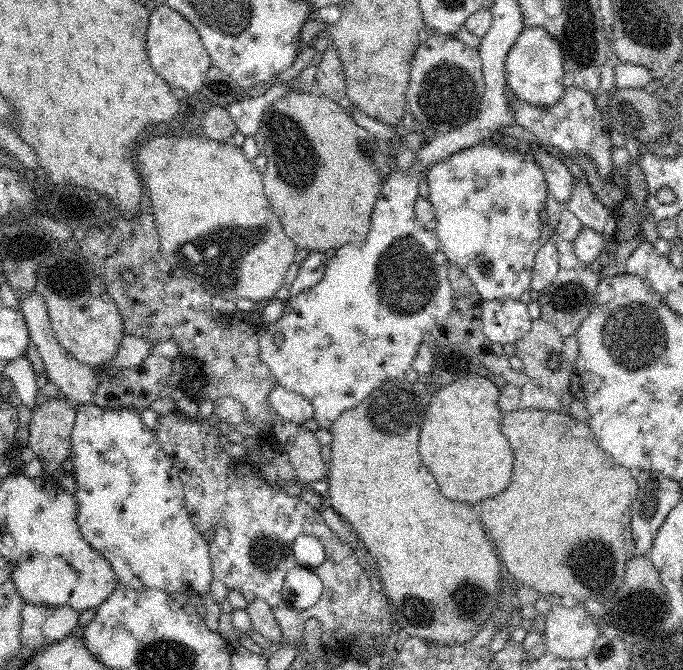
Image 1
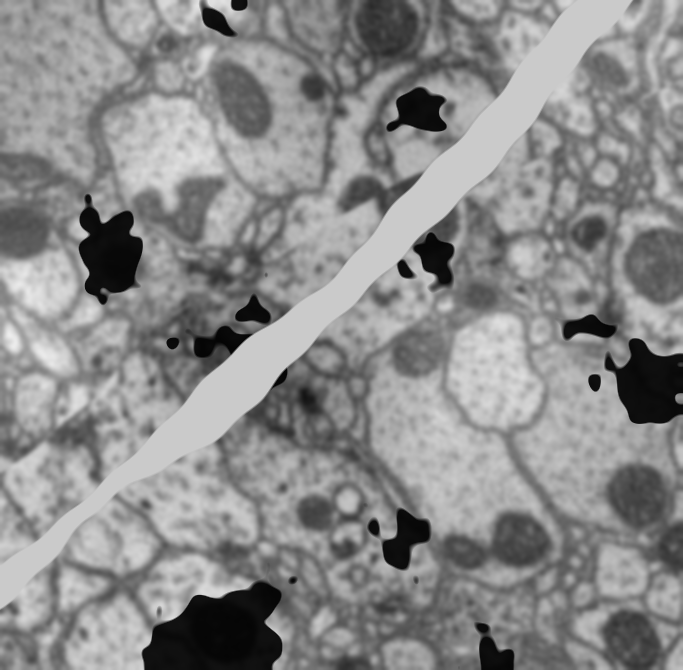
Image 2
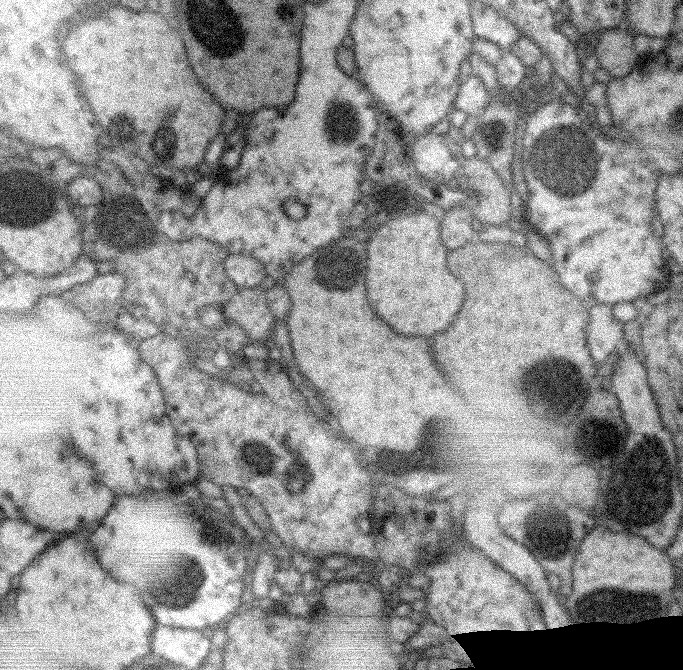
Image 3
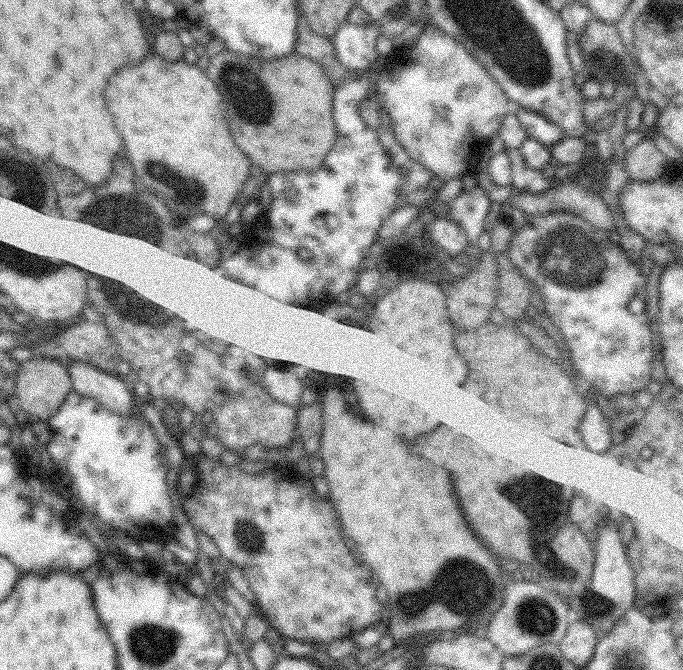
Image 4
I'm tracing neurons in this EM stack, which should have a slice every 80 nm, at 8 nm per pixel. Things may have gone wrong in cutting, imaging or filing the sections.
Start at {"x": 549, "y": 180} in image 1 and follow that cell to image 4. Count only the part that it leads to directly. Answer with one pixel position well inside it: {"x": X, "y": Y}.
{"x": 538, "y": 128}

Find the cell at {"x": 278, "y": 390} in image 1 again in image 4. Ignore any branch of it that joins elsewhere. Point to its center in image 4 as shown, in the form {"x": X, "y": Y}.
{"x": 283, "y": 385}

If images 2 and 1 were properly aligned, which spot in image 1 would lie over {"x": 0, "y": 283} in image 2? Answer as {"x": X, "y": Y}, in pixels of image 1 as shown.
{"x": 43, "y": 324}

